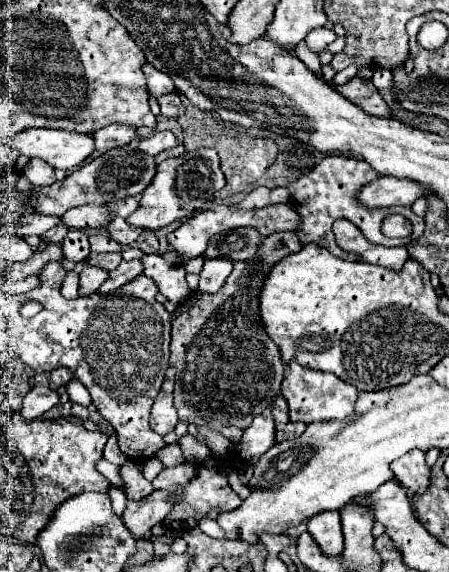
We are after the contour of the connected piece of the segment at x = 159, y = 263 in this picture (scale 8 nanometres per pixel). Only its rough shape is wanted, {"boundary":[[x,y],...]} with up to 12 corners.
{"boundary":[[144,255],[144,275],[178,305],[192,291],[180,263]]}

